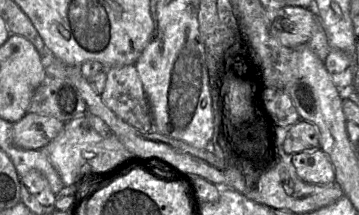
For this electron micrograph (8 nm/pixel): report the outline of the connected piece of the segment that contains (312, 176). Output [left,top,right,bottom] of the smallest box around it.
[290,149,335,185]

